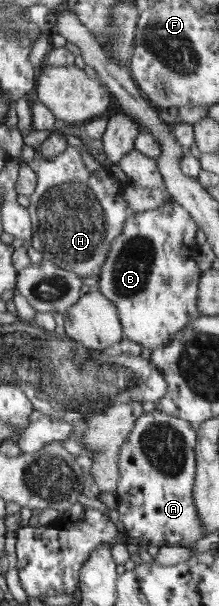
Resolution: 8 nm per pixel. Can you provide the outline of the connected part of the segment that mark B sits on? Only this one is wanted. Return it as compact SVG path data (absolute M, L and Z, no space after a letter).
M170 200L156 209L140 211L128 218L122 234L108 250L108 258L102 266L102 273L98 275L98 290L118 307L125 338L144 349L155 351L168 345L176 335L202 316L198 308L198 295L203 272L198 269L196 260L201 258L203 251L196 243L198 229L200 225L191 213L178 202Z

